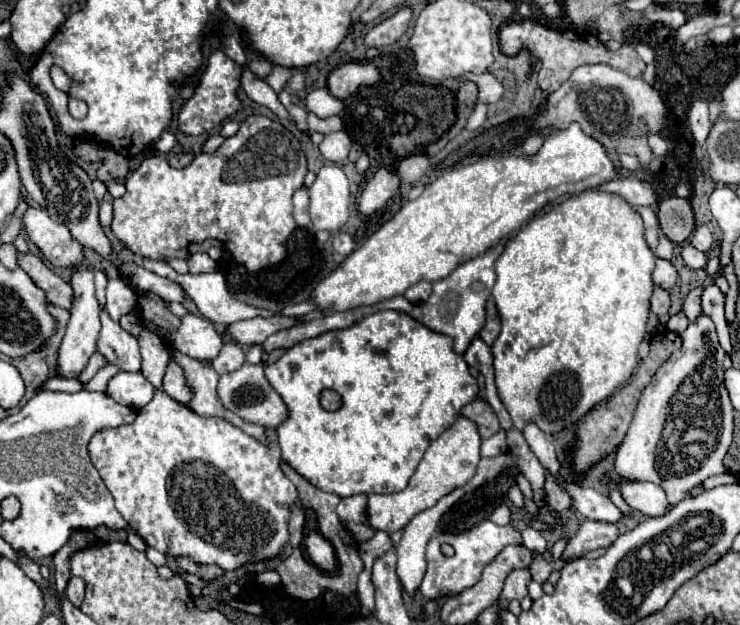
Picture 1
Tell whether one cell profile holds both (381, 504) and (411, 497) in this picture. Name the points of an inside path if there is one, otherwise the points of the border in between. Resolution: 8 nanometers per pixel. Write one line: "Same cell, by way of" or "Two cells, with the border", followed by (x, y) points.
Same cell, by way of (396, 505)

